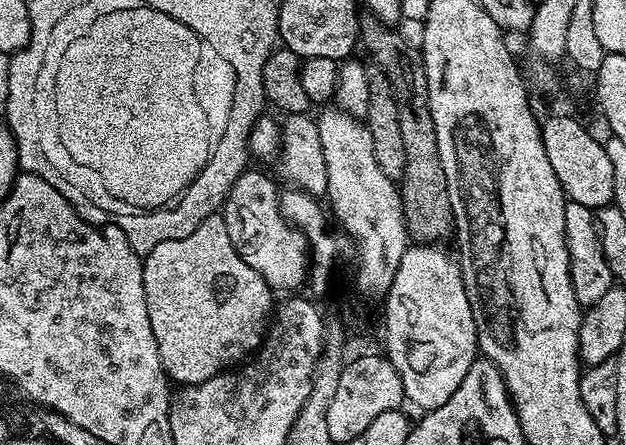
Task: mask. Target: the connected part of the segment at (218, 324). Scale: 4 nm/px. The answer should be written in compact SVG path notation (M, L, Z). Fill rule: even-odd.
M213 214L206 217L202 222L202 226L198 226L198 230L194 230L194 234L189 236L181 234L174 240L158 242L158 246L154 246L154 250L150 250L147 256L143 257L142 263L144 266L142 282L146 294L146 310L150 314L150 326L154 330L154 338L158 342L158 354L164 367L164 374L169 381L176 383L177 380L177 385L180 386L201 384L206 382L206 378L214 378L218 373L239 365L245 358L251 357L256 349L263 344L266 325L274 312L274 299L272 300L274 292L251 266L246 262L242 262L242 258L234 250L234 246L230 242L230 234L226 234L226 222L223 215Z

